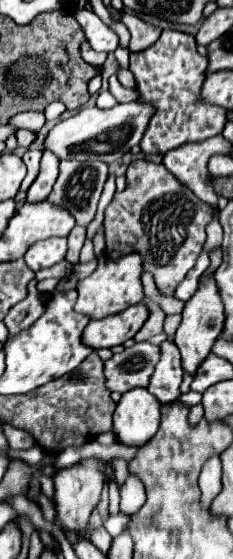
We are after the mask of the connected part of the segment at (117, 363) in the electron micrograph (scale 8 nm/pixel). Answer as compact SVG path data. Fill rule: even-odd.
M138 342L130 348L126 348L120 354L114 354L110 360L104 362L104 378L106 378L106 386L110 392L128 392L132 388L146 388L148 380L154 372L154 367L160 358L160 347L150 342Z

